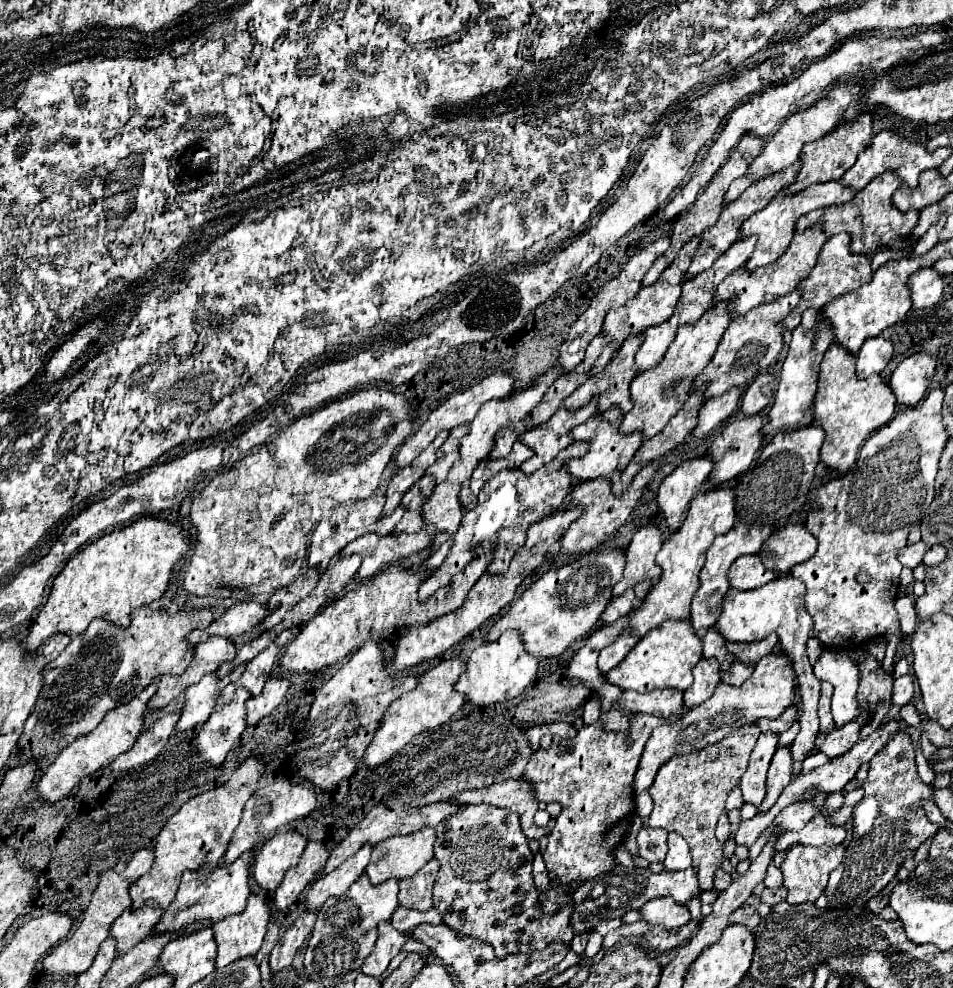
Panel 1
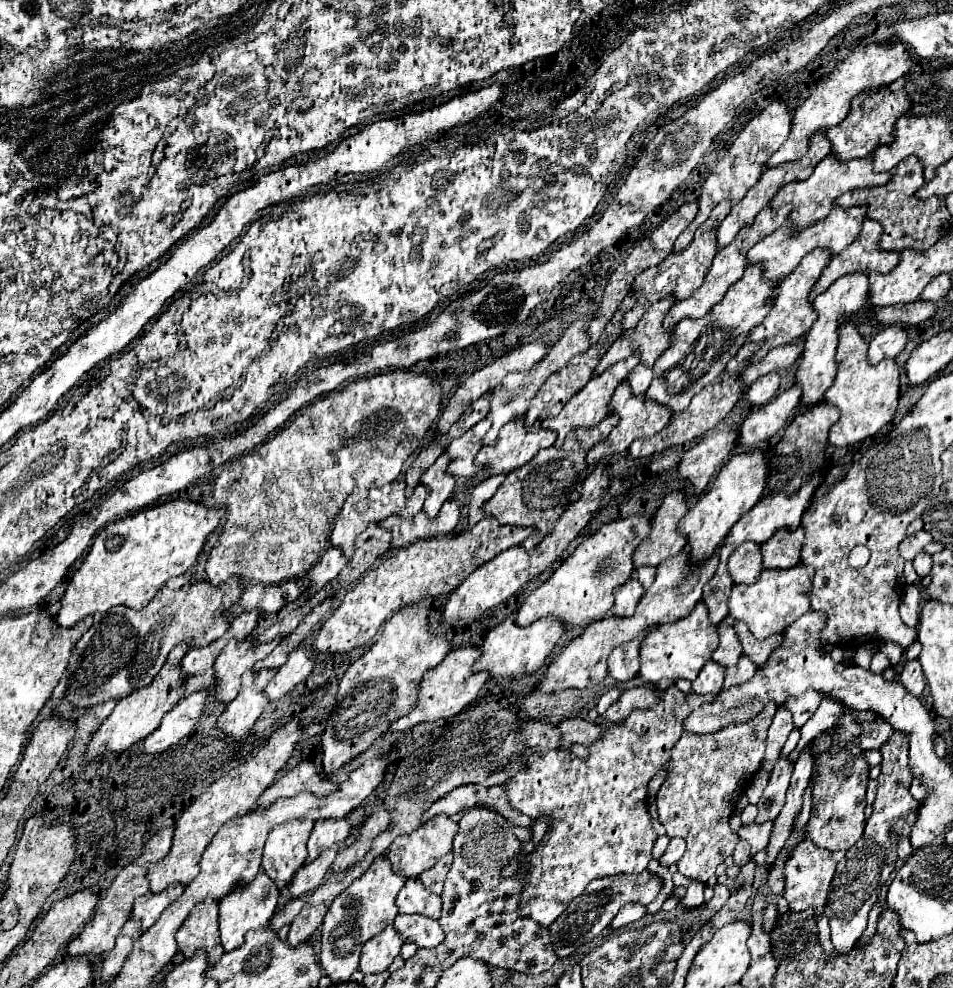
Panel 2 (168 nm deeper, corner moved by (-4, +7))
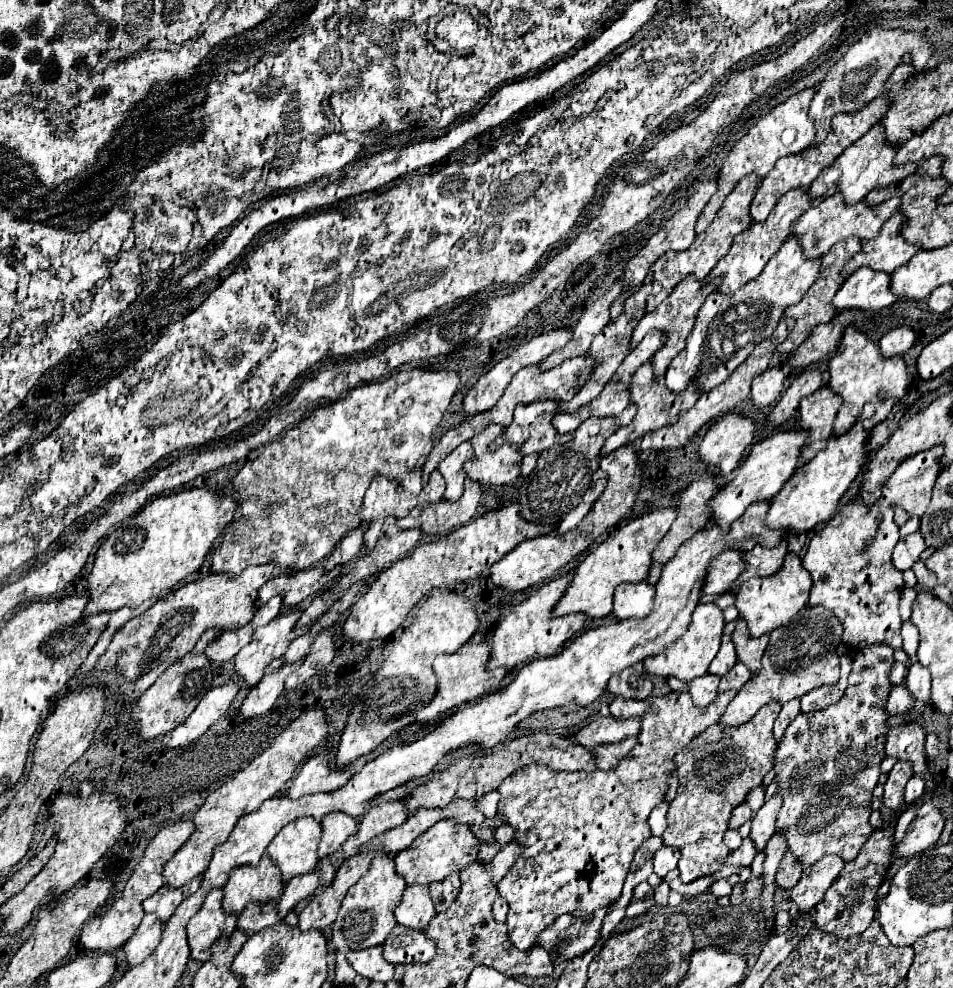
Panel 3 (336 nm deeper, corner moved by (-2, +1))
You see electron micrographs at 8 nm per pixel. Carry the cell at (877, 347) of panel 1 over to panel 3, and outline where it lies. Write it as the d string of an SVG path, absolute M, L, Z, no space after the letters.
M899 326L893 328L891 332L887 332L881 340L879 340L879 348L881 348L881 356L883 358L891 358L891 356L901 356L905 354L915 342L915 334L911 328L907 326Z

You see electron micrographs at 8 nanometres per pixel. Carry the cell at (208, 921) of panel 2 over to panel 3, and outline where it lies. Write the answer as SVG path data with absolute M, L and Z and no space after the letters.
M215 888L207 894L201 912L197 912L187 924L187 940L191 948L191 958L197 962L209 960L209 946L217 938L227 938L237 926L237 918L221 910L221 888Z

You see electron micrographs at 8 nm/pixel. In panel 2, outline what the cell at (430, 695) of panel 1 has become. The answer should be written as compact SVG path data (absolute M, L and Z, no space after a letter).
M461 646L455 648L447 654L447 658L437 664L435 668L425 672L425 678L421 682L421 692L419 692L419 702L417 706L409 712L409 720L415 720L415 724L419 722L433 722L433 720L441 720L441 718L451 718L455 714L459 714L463 708L467 708L471 702L475 702L479 690L483 688L483 684L487 682L489 674L487 672L473 672L473 664L477 662L477 658L481 656L481 650L475 646Z

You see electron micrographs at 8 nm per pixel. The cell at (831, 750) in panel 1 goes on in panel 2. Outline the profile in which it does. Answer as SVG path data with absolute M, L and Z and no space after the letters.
M875 720L875 722L865 722L863 724L863 734L861 734L861 746L867 750L879 750L893 734L893 728L885 720Z

